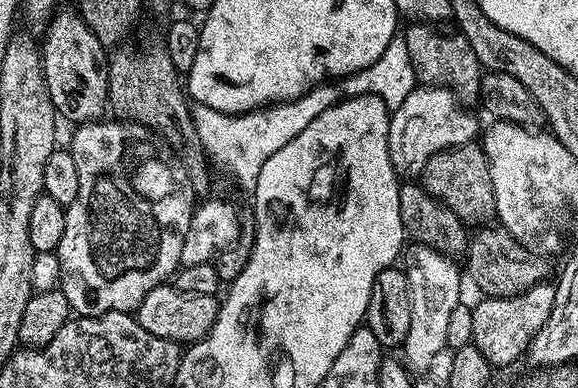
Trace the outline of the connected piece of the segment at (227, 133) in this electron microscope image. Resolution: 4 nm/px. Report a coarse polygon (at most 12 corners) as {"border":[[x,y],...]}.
{"border":[[289,102],[225,114],[194,103],[206,155],[246,190],[307,126]]}

